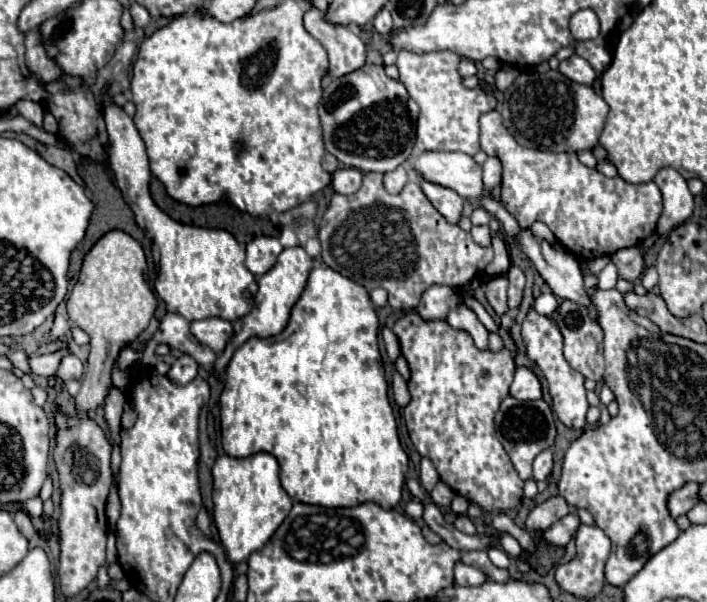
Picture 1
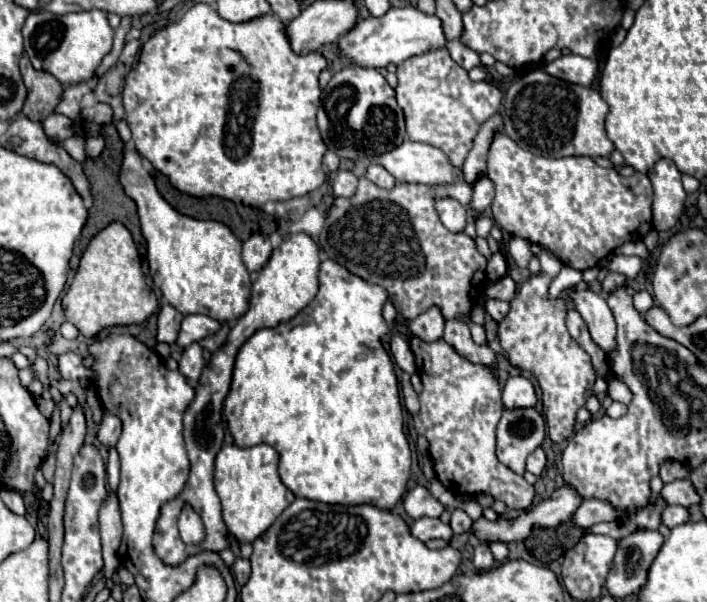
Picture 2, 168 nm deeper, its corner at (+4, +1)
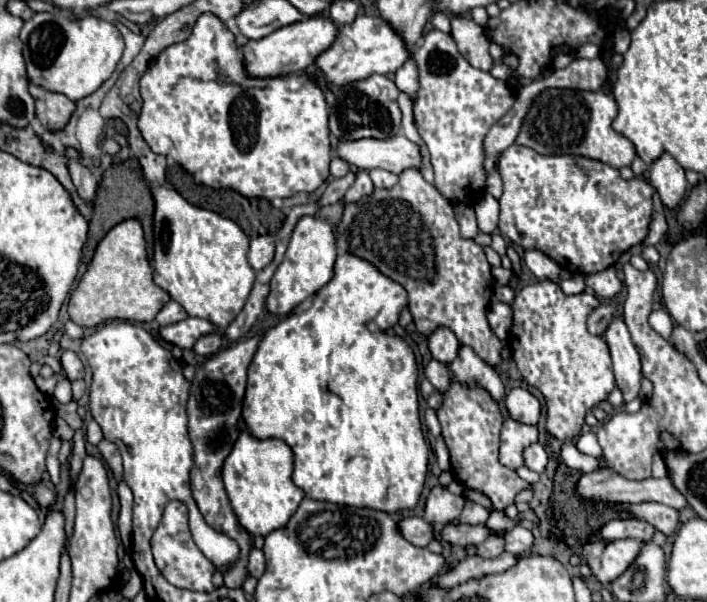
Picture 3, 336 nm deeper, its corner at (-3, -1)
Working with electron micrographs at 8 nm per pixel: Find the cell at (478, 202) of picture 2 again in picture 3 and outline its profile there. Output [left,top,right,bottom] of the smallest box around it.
[473,193,499,235]

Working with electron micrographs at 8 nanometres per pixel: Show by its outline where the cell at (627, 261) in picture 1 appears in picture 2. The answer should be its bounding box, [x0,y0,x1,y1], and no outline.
[602,273,626,293]

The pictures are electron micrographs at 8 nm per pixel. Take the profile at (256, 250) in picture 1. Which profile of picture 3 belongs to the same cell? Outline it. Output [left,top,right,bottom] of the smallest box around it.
[247,235,275,271]

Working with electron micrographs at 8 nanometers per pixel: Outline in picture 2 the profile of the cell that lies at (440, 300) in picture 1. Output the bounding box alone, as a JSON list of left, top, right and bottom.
[410,305,444,341]

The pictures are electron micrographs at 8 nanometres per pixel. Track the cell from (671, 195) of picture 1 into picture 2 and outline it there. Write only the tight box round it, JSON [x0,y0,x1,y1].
[648,159,686,231]

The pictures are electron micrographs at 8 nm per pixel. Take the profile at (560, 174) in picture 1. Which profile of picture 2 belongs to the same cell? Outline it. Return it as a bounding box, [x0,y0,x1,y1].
[488,131,652,269]

